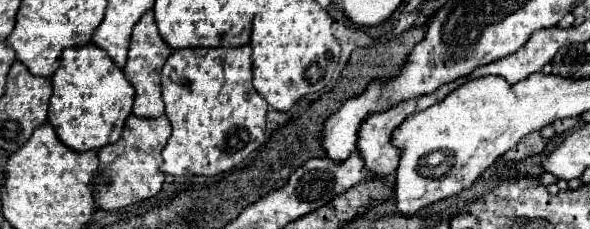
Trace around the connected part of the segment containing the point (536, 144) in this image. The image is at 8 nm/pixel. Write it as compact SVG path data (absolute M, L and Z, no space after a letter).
M532 132L532 134L524 136L524 138L520 140L520 144L518 144L514 150L506 152L504 156L506 156L508 160L518 162L518 160L524 160L524 158L528 158L528 156L532 156L532 154L540 154L540 152L546 148L546 144L548 144L548 140L546 140L540 132Z

